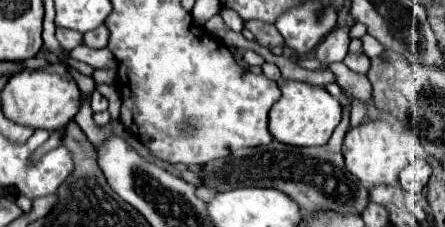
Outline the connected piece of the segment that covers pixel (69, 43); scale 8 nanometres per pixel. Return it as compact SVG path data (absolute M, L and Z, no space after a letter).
M62 27L56 29L56 39L60 41L64 51L72 51L74 47L82 45L82 37L84 37L82 33L76 33L76 31L70 31L70 29L62 29Z

